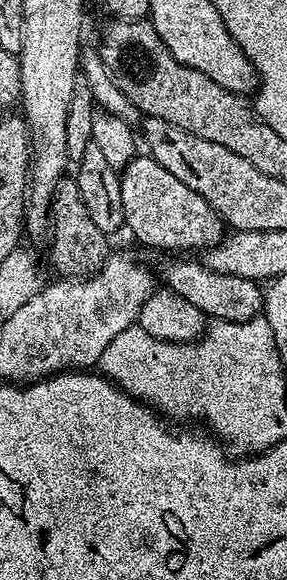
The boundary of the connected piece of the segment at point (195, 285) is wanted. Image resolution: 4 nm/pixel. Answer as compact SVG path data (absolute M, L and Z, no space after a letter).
M174 258L162 276L166 279L165 287L169 291L180 294L180 298L188 298L192 306L202 311L203 317L228 322L244 322L253 320L264 308L264 288L257 280L240 278L236 274L220 274L216 270L206 267L205 263L190 258Z

